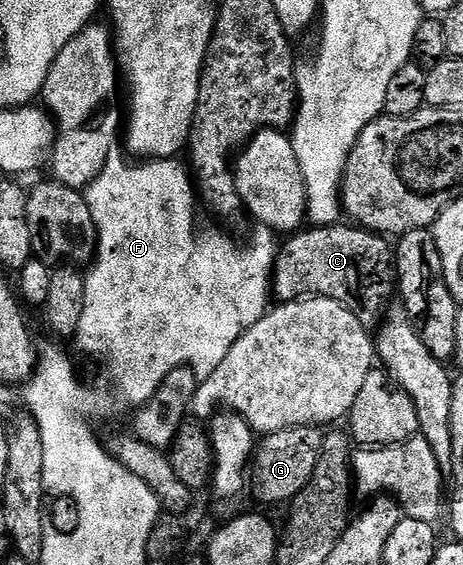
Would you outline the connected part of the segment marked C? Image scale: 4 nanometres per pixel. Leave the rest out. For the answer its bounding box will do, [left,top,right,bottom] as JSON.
[273,223,398,326]

